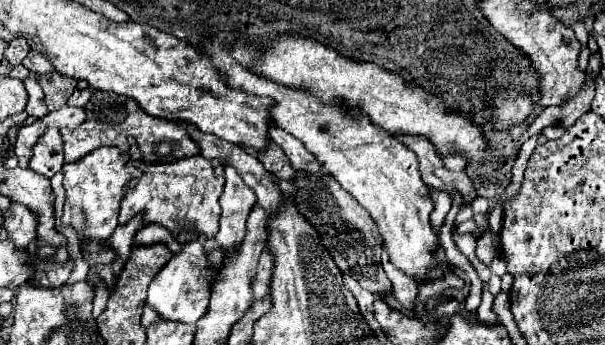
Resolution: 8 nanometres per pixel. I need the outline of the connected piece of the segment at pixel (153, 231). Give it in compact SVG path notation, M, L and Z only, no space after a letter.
M148 225L148 227L140 229L134 243L136 245L148 245L148 241L164 241L172 253L178 253L182 249L182 243L178 243L172 237L172 233L168 229L164 229L164 227L160 227L160 225Z

